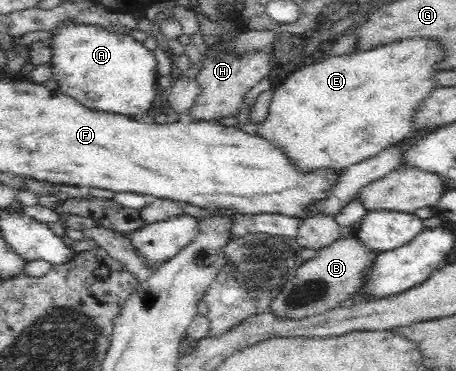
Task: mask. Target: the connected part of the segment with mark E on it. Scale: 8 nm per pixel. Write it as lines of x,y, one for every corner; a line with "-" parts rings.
408,39
408,41
400,41
396,45
382,45
378,49
370,49
370,51
354,51
354,53
344,55
330,55
324,57
311,65
304,65
296,70
292,75
287,77
286,81
274,89
270,105
268,105
268,115
262,121
257,133
255,134
262,139
266,139
268,143
272,143
276,149
280,149
284,153
286,163
296,172
302,172
304,176
310,176
312,172
332,171
342,172
343,169
354,165
355,163
367,160
369,157
378,155
383,149
394,146
398,141
403,141
410,135
409,130
412,129
412,111
416,109
416,105
424,99
424,95
430,93
435,87
432,84
432,75
436,73
436,68
432,65
436,63
436,57
440,57
440,51
436,48
436,44
425,39

